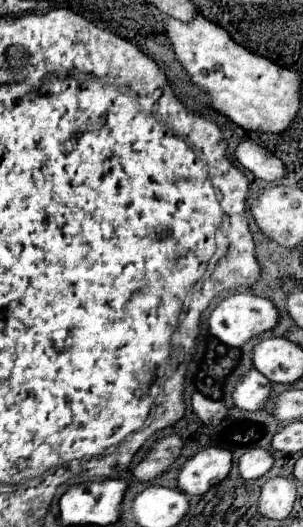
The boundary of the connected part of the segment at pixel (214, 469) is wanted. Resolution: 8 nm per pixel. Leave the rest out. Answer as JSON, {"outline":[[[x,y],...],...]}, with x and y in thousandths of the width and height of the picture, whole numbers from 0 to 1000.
{"outline":[[[680,848],[653,856],[587,898],[587,928],[620,939],[667,939],[739,913],[766,890],[766,856]]]}

